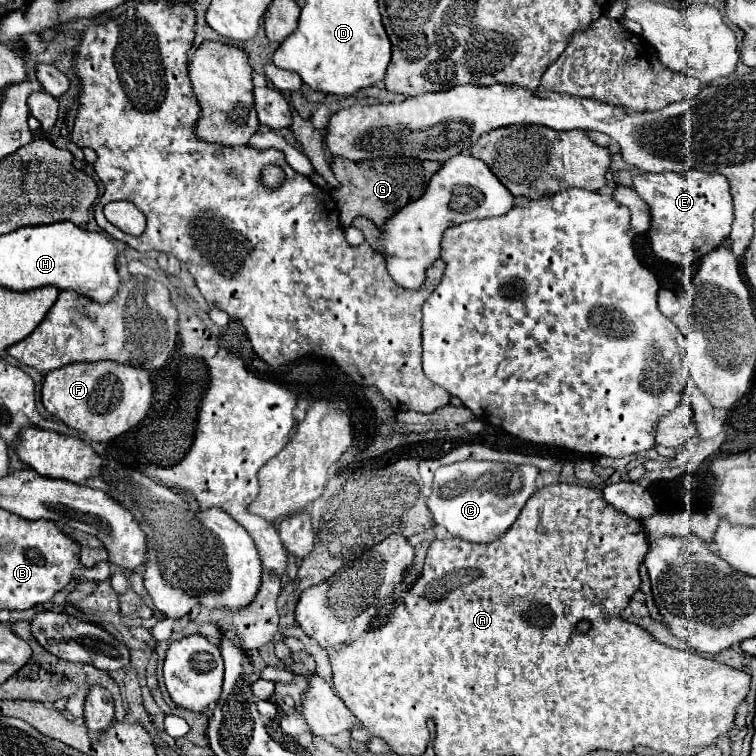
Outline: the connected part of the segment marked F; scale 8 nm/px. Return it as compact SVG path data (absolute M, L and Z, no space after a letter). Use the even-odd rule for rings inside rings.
M115 361L63 365L45 375L41 391L43 407L51 415L93 441L111 441L133 429L147 415L151 397L153 385L149 371Z

